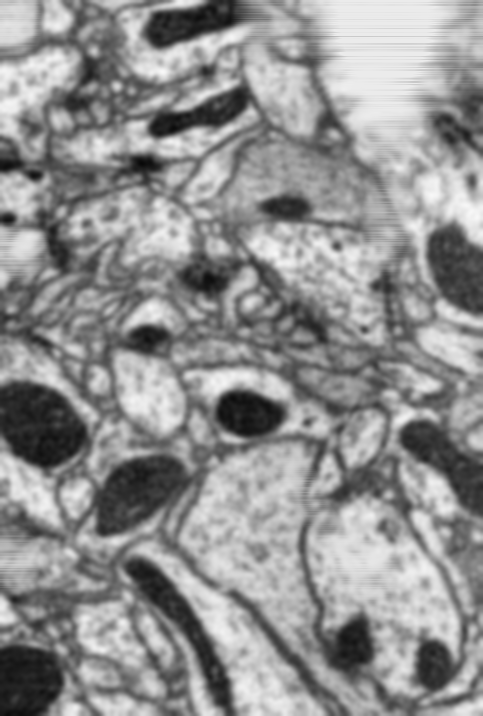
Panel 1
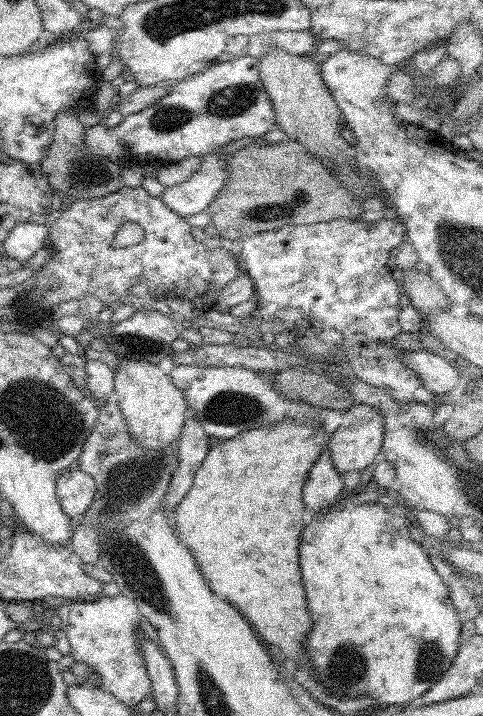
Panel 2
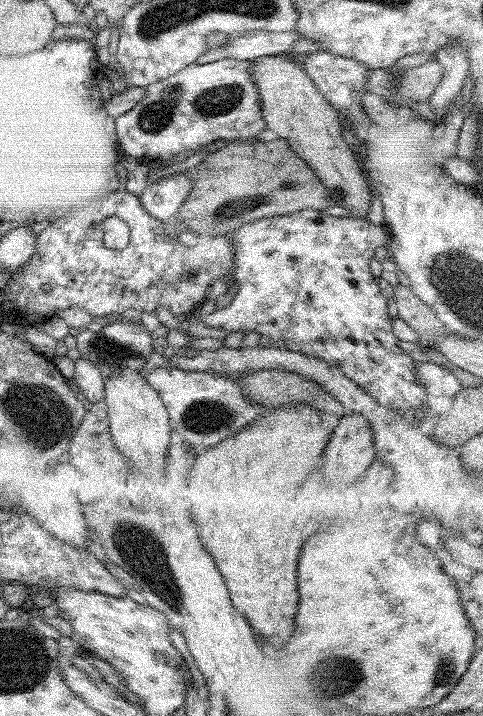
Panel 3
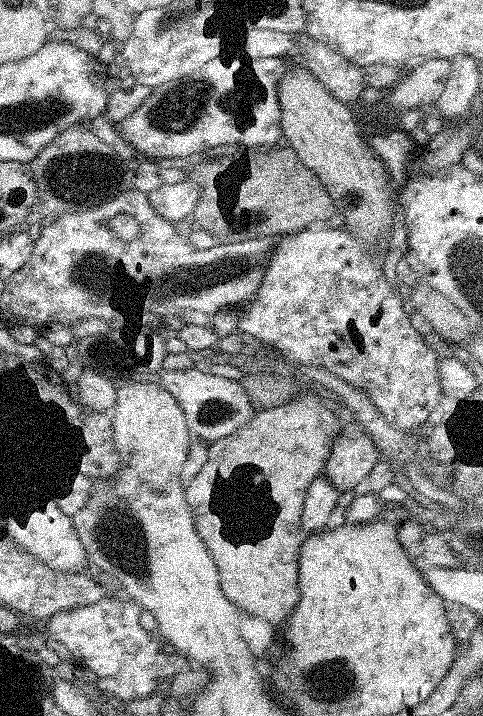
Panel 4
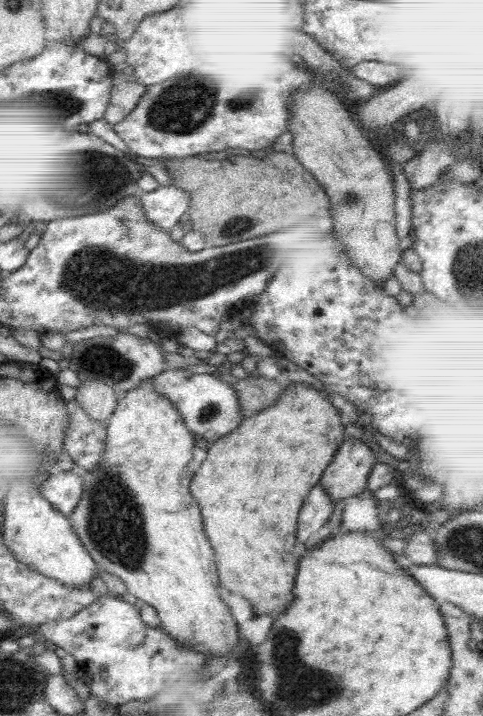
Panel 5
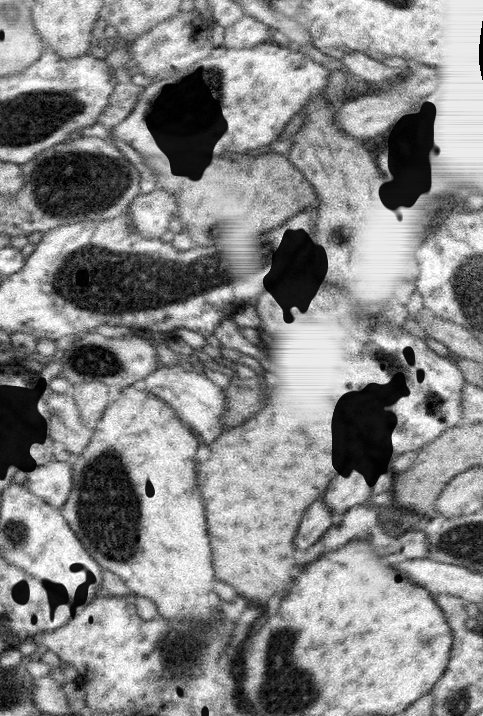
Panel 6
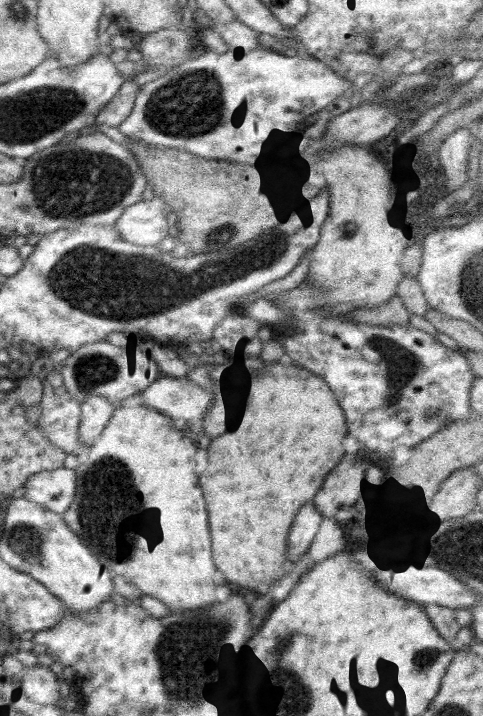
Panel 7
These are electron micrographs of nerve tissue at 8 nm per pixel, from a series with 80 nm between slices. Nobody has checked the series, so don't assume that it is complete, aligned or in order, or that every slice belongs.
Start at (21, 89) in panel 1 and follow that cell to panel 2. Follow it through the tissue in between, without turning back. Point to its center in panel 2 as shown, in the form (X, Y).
(14, 99)

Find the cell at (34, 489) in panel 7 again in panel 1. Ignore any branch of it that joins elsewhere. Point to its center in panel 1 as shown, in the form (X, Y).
(75, 495)

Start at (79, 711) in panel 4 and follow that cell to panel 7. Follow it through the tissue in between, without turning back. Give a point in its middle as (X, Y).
(39, 685)

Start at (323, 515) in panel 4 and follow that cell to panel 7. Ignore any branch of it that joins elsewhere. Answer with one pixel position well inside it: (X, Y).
(304, 526)

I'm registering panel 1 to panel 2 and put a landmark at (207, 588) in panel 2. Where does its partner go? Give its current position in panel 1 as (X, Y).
(215, 584)

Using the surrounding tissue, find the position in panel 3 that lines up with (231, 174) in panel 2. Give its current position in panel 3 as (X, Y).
(210, 172)

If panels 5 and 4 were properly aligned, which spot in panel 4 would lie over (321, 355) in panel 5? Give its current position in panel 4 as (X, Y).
(321, 355)

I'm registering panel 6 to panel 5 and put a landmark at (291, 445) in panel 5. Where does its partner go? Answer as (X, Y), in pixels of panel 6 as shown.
(297, 451)

